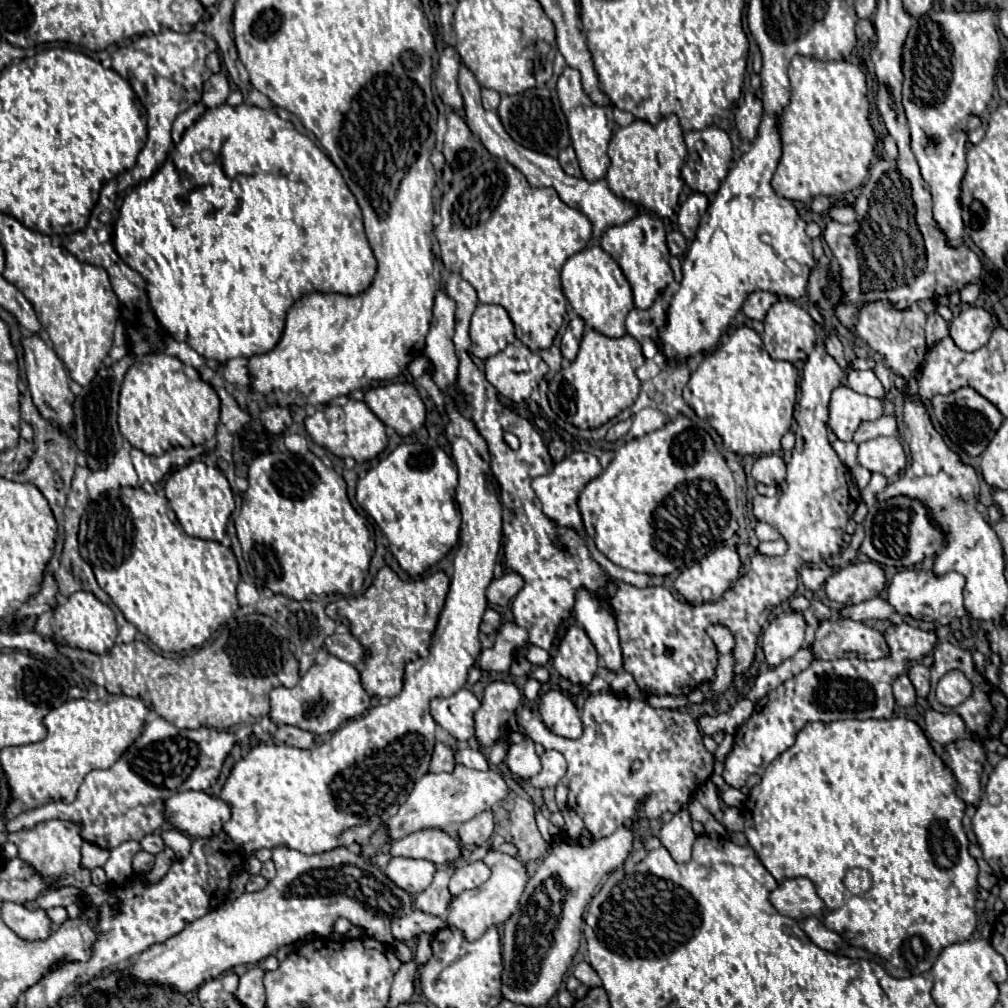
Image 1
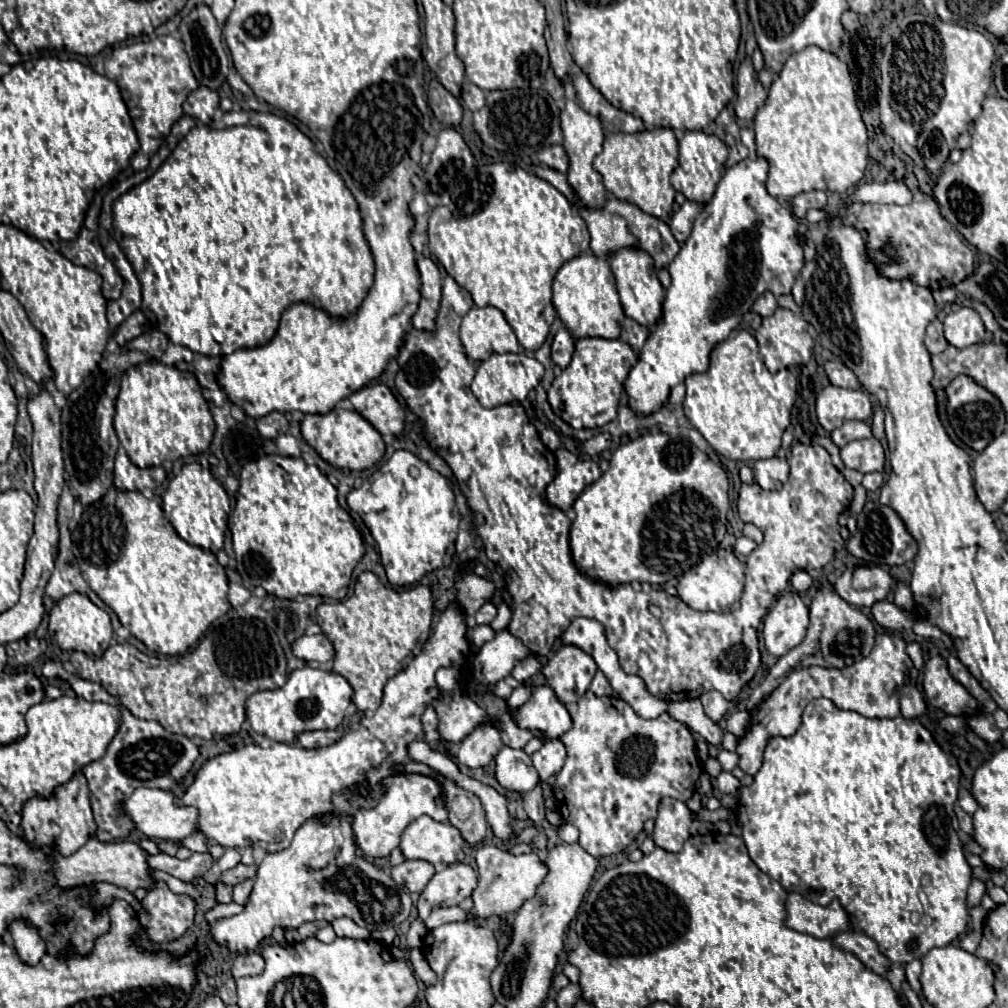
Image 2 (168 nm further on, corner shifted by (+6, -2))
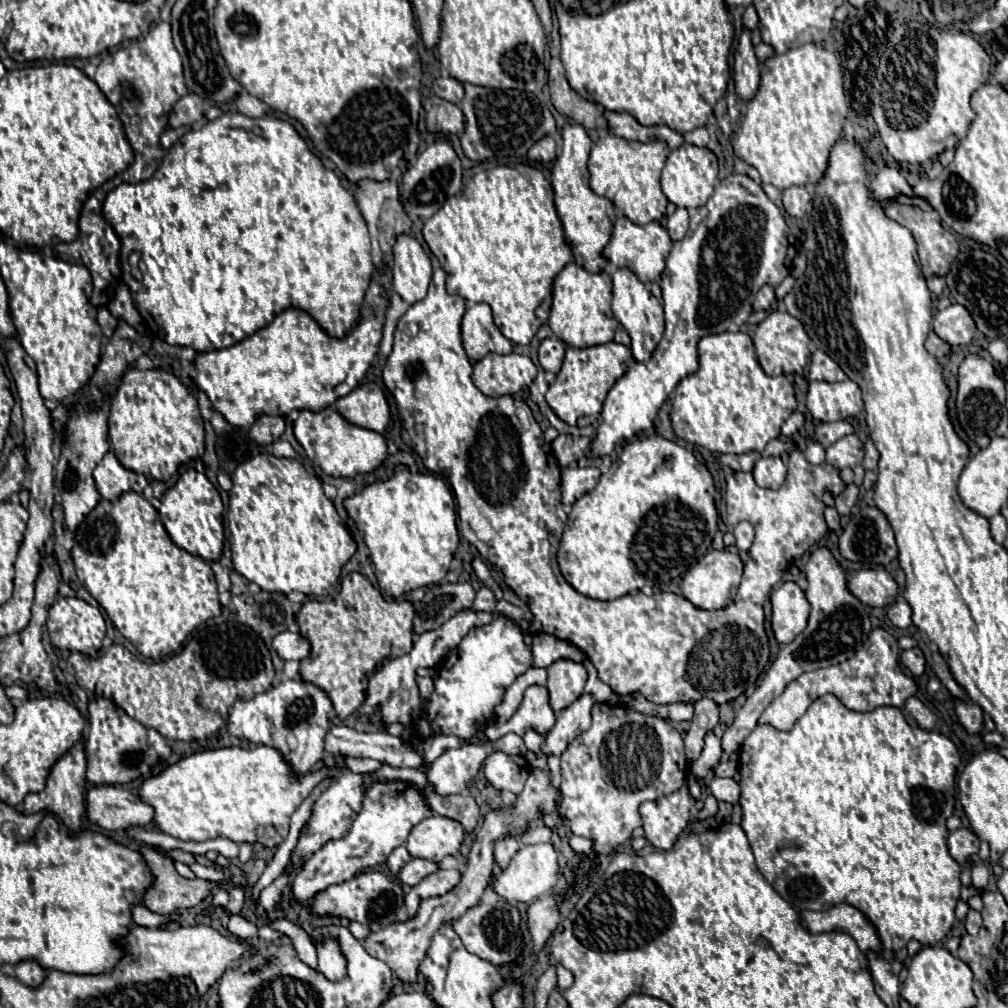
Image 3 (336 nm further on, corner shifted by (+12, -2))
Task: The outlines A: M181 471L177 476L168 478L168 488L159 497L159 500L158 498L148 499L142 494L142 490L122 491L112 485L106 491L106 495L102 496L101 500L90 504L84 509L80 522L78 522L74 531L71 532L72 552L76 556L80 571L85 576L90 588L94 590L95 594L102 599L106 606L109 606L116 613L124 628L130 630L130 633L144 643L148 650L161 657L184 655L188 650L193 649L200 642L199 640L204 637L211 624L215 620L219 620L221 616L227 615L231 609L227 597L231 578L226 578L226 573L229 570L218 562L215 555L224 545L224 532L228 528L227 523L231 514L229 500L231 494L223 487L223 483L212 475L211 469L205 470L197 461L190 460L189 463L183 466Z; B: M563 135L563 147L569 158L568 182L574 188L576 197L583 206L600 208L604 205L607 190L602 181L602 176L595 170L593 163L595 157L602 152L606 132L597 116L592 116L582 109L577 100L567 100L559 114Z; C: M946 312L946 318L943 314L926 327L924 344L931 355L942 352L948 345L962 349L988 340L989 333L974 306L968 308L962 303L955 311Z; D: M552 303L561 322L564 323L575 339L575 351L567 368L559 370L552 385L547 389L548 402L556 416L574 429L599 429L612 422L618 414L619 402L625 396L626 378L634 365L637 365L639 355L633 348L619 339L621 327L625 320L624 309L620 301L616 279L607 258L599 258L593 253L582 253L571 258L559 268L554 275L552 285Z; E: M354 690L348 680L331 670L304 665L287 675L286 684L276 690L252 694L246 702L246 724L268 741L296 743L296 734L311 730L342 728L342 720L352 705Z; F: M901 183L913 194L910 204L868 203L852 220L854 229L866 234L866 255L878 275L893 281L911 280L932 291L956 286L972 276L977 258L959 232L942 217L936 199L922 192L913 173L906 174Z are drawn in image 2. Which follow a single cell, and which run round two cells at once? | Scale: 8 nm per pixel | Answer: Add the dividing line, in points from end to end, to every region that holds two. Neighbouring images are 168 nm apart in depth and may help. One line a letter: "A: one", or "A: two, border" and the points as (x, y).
A: two, border (159, 499), (163, 515), (173, 529), (185, 541), (209, 549), (214, 554)
B: one
C: two, border (942, 318), (943, 335), (949, 344)
D: two, border (618, 339), (587, 336), (580, 337), (575, 341)
E: one
F: one

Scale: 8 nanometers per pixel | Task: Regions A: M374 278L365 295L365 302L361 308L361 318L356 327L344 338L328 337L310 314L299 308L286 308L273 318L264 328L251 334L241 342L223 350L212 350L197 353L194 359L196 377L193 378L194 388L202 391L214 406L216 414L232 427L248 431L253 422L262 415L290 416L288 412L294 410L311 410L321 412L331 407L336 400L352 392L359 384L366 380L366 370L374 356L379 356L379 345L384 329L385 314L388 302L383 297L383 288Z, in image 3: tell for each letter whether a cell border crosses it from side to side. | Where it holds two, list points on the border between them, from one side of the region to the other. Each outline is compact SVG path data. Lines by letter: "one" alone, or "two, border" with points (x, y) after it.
A: one

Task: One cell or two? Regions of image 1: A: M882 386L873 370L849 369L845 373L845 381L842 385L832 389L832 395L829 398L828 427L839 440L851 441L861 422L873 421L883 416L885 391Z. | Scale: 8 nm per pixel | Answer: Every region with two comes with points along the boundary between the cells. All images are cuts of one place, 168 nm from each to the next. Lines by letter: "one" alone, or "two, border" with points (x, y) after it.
A: two, border (843, 382), (859, 393), (882, 399)

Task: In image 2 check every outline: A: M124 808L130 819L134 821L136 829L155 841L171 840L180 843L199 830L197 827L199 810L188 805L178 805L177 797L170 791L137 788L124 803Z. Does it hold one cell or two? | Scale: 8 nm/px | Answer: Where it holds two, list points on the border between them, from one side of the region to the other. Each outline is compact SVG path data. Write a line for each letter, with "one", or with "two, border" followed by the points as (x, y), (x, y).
A: one

